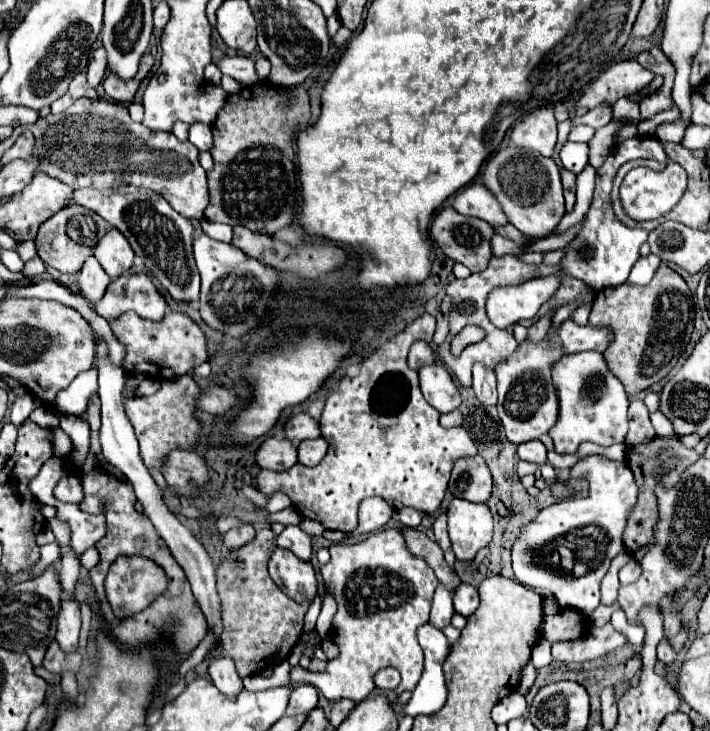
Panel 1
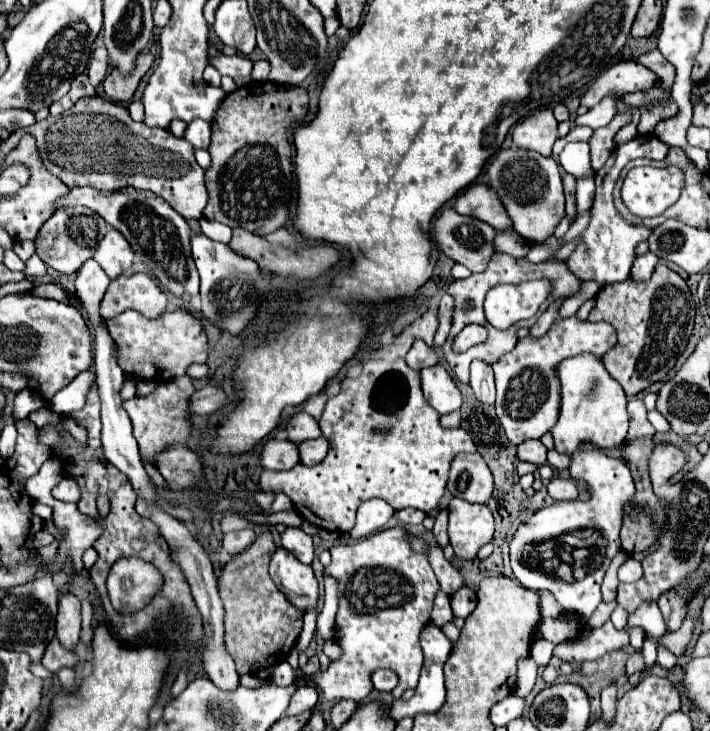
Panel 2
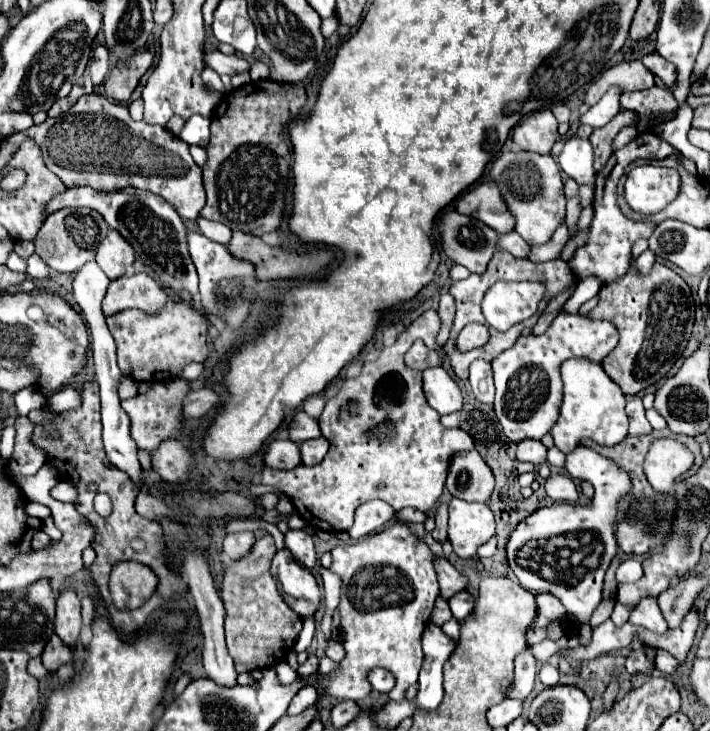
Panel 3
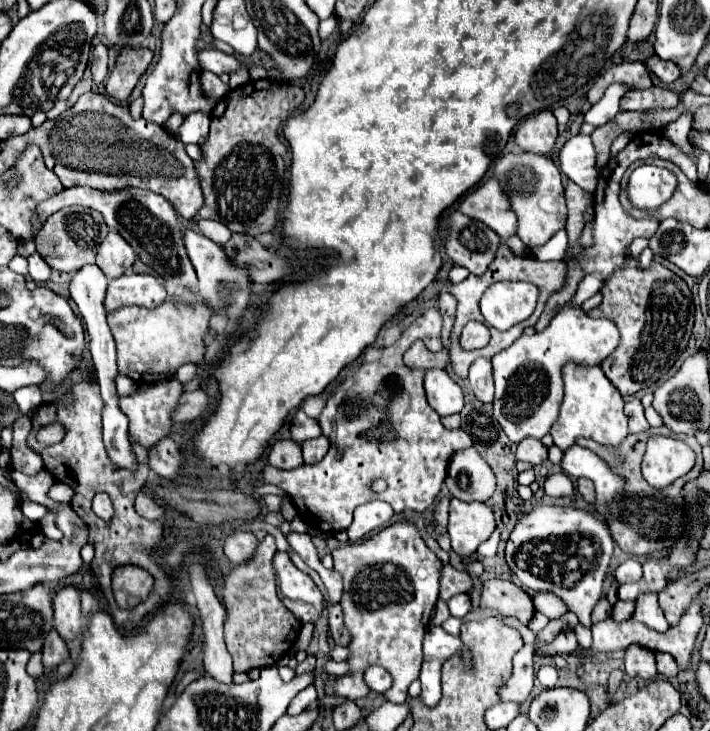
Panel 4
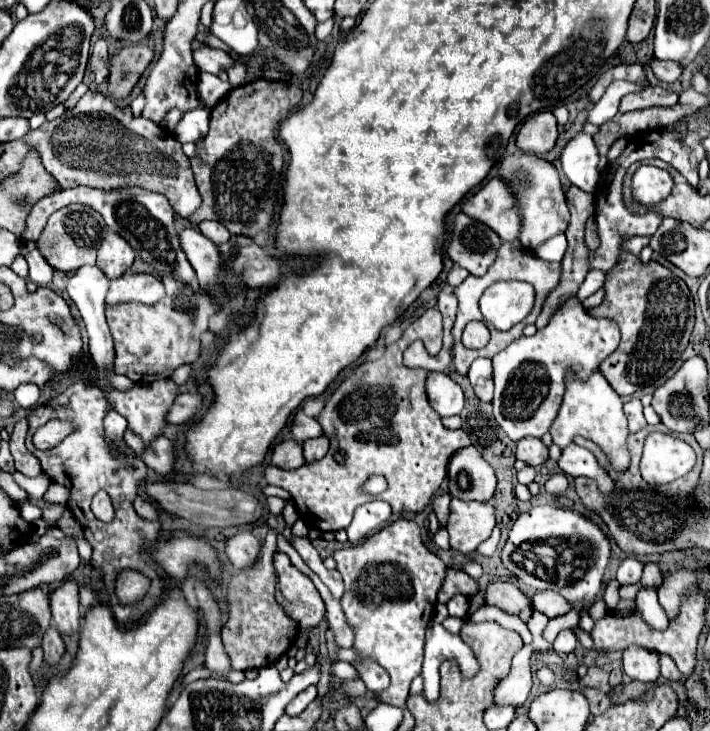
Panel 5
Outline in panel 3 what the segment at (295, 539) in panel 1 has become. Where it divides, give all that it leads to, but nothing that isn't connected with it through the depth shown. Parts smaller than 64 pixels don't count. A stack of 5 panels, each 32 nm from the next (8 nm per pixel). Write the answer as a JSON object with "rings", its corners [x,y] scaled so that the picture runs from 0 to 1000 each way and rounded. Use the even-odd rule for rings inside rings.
{"rings":[[[406,725],[400,731],[400,741],[403,750],[434,777],[442,777],[445,772],[445,755],[442,755],[442,744],[439,744],[439,733],[431,731],[428,725]]]}

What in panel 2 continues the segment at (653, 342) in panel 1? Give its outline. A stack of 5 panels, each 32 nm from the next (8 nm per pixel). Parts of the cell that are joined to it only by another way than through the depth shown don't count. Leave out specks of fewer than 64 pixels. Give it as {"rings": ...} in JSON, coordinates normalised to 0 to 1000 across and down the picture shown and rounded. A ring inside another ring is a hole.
{"rings":[[[927,361],[918,380],[913,386],[873,386],[873,389],[859,389],[856,394],[848,394],[839,405],[839,419],[834,421],[831,440],[859,440],[870,457],[870,468],[851,484],[851,501],[854,506],[876,525],[879,536],[885,542],[896,542],[899,536],[910,534],[921,523],[930,523],[941,506],[952,498],[955,487],[963,482],[975,449],[977,449],[977,421],[972,419],[972,394],[966,386],[941,364]]]}

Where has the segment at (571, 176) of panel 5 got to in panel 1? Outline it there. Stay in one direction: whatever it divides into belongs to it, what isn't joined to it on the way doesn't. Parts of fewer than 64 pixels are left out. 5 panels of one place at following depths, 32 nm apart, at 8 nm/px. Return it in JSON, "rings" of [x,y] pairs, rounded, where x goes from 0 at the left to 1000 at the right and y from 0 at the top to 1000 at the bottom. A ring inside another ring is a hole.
{"rings":[[[797,194],[789,205],[789,222],[794,230],[817,238],[828,224],[828,197],[825,194]]]}

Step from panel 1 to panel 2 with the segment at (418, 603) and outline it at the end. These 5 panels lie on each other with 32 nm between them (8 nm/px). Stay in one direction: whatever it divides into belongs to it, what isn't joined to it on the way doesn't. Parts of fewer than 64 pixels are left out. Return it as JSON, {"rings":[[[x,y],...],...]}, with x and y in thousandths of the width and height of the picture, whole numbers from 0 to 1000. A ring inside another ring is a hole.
{"rings":[[[555,720],[555,722],[544,722],[544,725],[535,725],[501,744],[473,744],[465,750],[465,758],[468,758],[468,769],[456,777],[456,788],[468,788],[473,796],[476,796],[476,840],[473,840],[473,878],[479,881],[482,886],[482,897],[470,906],[465,906],[465,911],[456,917],[456,919],[448,919],[448,922],[439,922],[439,925],[431,925],[437,927],[456,949],[459,949],[459,958],[482,958],[482,955],[496,955],[499,960],[510,960],[521,947],[524,947],[524,922],[532,917],[532,914],[552,914],[561,925],[563,925],[563,933],[558,938],[558,943],[552,945],[555,956],[565,956],[566,947],[575,944],[575,941],[586,941],[589,936],[589,927],[592,927],[592,917],[594,917],[594,886],[592,886],[592,878],[589,878],[589,867],[592,867],[592,859],[597,859],[597,854],[603,854],[603,845],[606,845],[606,834],[608,834],[608,821],[611,821],[611,813],[617,807],[617,793],[611,788],[611,780],[606,777],[603,772],[603,763],[597,758],[586,758],[577,752],[577,744],[572,739],[572,725],[563,722],[563,720]]]}

